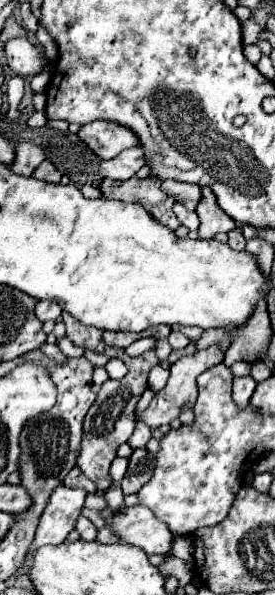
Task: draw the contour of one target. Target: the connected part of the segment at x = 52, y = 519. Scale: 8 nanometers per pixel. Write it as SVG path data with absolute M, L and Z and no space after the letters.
M58 485L58 489L52 493L36 531L36 539L28 551L28 557L24 565L18 569L20 573L26 573L30 569L30 553L42 545L58 545L62 539L68 537L68 533L74 529L80 511L84 507L86 491L84 489L68 489L64 485Z

